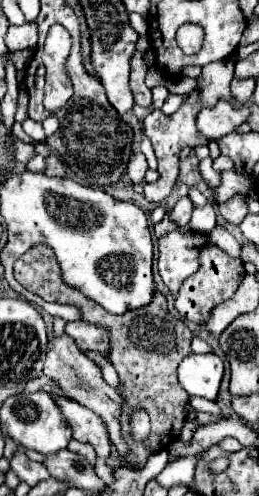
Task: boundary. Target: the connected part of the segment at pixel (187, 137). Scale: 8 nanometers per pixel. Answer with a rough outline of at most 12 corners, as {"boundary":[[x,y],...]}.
{"boundary":[[198,92],[178,112],[144,118],[160,180],[144,186],[160,204],[176,184],[180,148],[208,144],[196,130]]}

